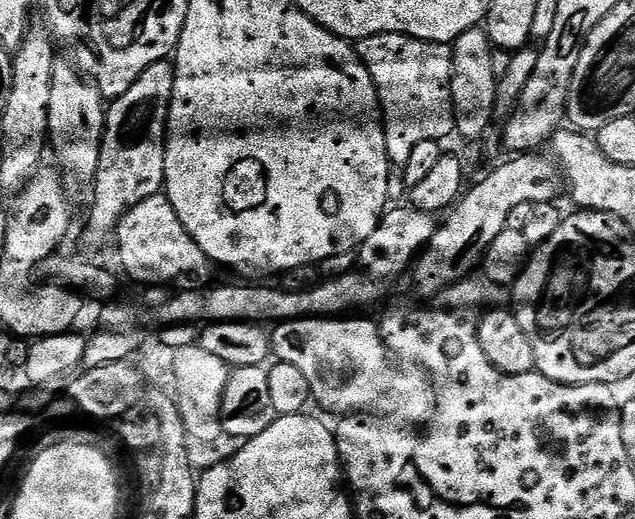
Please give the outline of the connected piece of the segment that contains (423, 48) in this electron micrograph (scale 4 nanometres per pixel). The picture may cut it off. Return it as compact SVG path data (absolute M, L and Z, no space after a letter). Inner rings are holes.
M384 32L356 41L357 57L367 66L377 87L379 112L385 115L385 145L390 165L404 166L407 158L415 151L419 142L427 140L444 141L444 136L453 136L453 104L451 98L452 50L447 44L432 44L419 38L411 38L394 32Z

